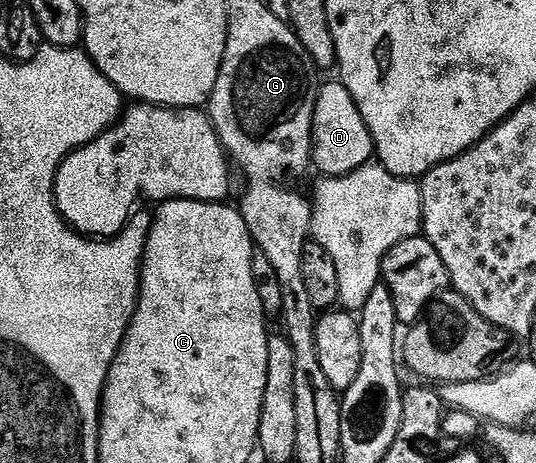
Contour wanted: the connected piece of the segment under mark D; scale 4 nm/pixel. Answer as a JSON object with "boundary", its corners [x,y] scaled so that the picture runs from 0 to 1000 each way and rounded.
{"boundary":[[[636,175],[608,177],[586,212],[586,240],[578,246],[578,307],[586,326],[578,333],[584,359],[606,382],[634,380],[653,371],[651,363],[623,363],[623,346],[670,346],[675,354],[698,333],[698,305],[687,276]]]}

